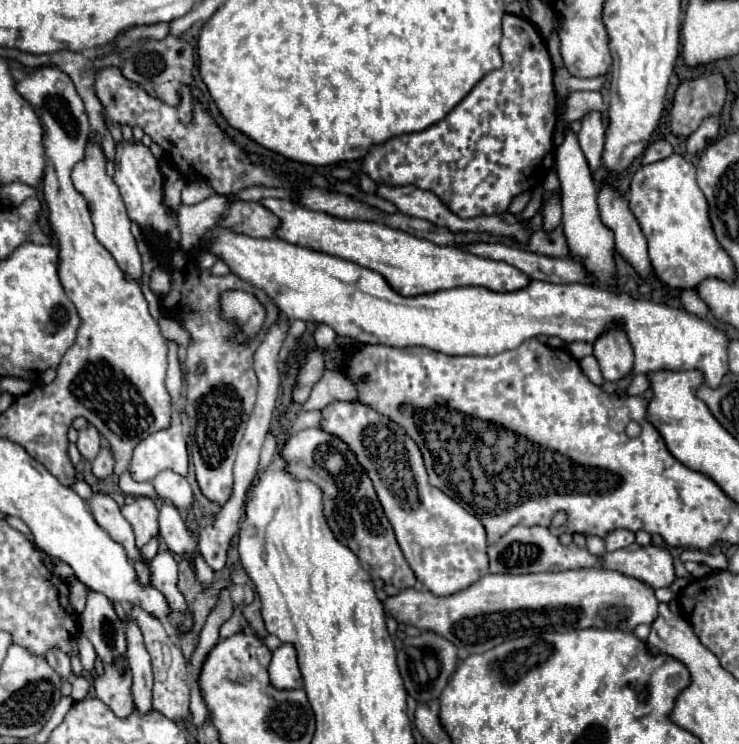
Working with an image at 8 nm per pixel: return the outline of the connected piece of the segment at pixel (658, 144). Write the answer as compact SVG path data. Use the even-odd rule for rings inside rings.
M661 139L661 141L655 141L655 143L651 143L651 145L647 147L647 151L645 151L645 155L643 155L643 163L647 165L647 163L661 161L661 159L669 157L671 153L673 153L673 147L671 147L671 143L667 143L665 139Z

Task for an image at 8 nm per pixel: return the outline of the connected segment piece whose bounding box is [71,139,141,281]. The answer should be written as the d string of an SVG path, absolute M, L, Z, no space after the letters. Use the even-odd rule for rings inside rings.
M87 139L85 157L73 167L71 179L73 179L75 189L85 197L85 201L89 205L91 219L93 219L93 225L95 225L95 237L99 239L99 243L113 255L117 265L131 279L141 281L141 255L139 255L135 239L131 235L131 221L127 217L127 211L125 211L125 205L123 205L123 199L119 195L117 185L113 183L113 179L105 171L105 161L107 159L103 155L101 145L97 141L93 141L93 139Z

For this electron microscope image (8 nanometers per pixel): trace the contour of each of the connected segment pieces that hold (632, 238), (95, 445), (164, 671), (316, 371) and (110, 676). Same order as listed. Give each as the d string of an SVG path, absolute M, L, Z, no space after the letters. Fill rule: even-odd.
M603 187L599 193L599 213L605 227L613 231L615 251L631 263L639 277L647 279L653 273L651 261L647 255L647 241L641 233L637 219L633 217L627 201L613 189Z
M87 425L85 429L79 431L77 449L79 449L81 457L87 459L87 461L93 461L97 457L101 445L99 445L99 431L93 425Z
M135 607L133 617L135 617L135 621L139 623L139 627L143 631L145 645L147 645L147 651L149 651L151 663L153 663L153 699L151 699L153 701L153 709L157 709L165 717L177 721L179 727L191 725L189 665L187 665L187 659L183 657L181 649L175 645L175 641L167 633L165 625L157 617L151 617L151 613L147 613L145 609L139 609L139 607Z
M305 351L305 359L303 359L303 367L299 369L299 377L297 377L297 389L293 391L293 401L295 403L305 403L311 387L321 379L325 365L323 365L323 355L319 351Z
M125 657L119 661L103 663L103 675L95 675L93 689L97 699L101 699L117 717L127 717L133 711L131 695L133 675Z

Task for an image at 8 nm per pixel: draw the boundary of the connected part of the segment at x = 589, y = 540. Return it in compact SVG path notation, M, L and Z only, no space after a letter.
M586 535L586 546L592 555L600 556L605 551L605 543L603 539L597 536Z

